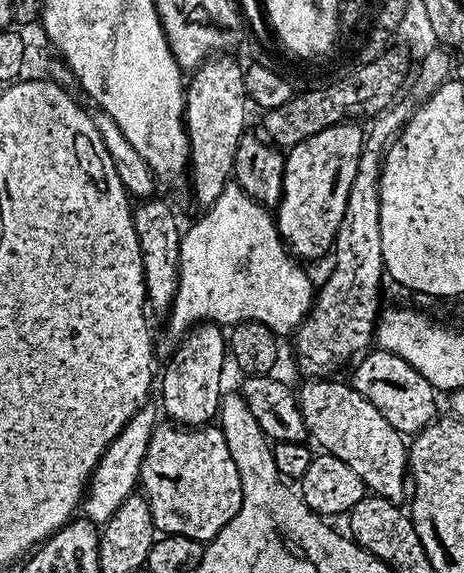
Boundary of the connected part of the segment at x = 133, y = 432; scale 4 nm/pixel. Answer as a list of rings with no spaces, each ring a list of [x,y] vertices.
[[[150,406],[143,407],[123,426],[120,434],[104,450],[100,462],[94,467],[88,487],[85,489],[80,512],[85,519],[93,524],[103,525],[112,514],[116,514],[116,506],[124,502],[139,487],[138,475],[144,462],[144,454],[148,450],[148,442],[154,433],[156,417]]]

